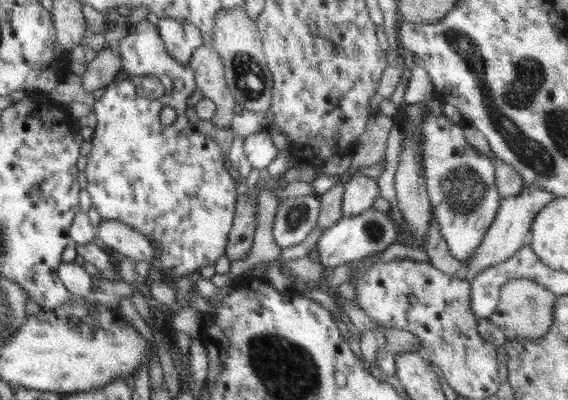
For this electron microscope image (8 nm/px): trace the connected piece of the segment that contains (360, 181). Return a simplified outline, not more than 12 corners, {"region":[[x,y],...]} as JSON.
{"region":[[354,174],[344,185],[343,217],[371,208],[377,179]]}

